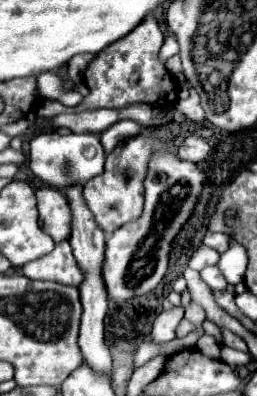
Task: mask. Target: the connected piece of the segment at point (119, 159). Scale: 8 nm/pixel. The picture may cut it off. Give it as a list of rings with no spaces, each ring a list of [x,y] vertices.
[[[138,135],[138,137],[126,139],[108,155],[104,175],[98,175],[84,185],[84,201],[90,207],[100,229],[104,229],[106,233],[116,231],[118,227],[122,227],[124,223],[128,223],[140,215],[140,211],[142,211],[142,181],[146,177],[148,157],[154,151],[168,151],[168,149],[160,139],[148,137],[148,135]]]

